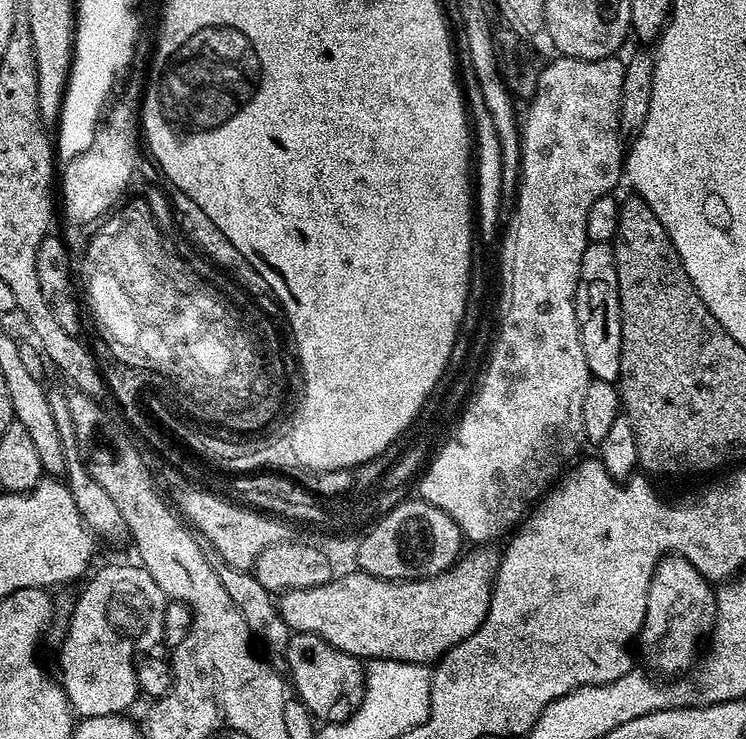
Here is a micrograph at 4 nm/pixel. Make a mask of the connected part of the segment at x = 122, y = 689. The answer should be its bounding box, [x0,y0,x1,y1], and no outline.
[58,563,170,718]

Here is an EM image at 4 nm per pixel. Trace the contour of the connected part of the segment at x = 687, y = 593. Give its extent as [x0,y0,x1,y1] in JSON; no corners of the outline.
[638,556,716,678]

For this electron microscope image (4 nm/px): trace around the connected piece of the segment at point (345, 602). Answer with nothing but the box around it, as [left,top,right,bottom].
[278,546,501,666]

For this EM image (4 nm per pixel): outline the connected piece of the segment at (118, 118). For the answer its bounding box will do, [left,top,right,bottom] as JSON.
[58,102,142,225]

